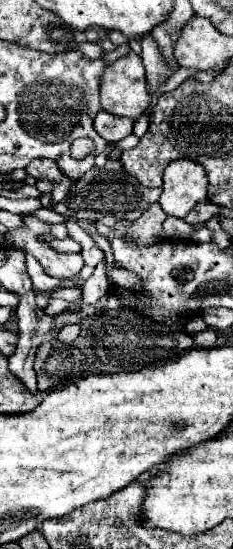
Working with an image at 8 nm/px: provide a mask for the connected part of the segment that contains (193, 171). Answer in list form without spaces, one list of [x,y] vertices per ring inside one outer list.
[[[187,159],[171,161],[163,175],[161,209],[167,215],[183,219],[201,201],[207,201],[207,177],[203,167]]]

